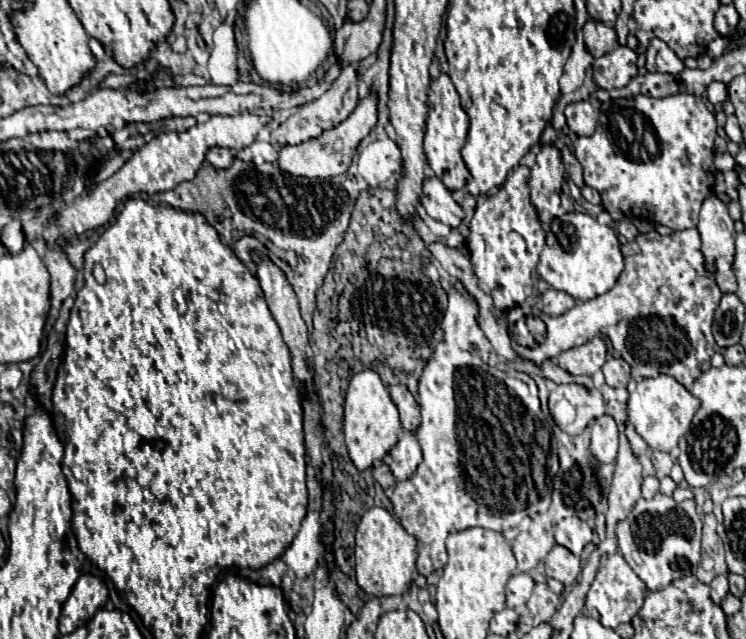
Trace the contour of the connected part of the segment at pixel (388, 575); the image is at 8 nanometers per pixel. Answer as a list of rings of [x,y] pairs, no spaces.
[[[371,507],[357,527],[355,571],[359,587],[375,597],[405,595],[413,583],[417,565],[417,539],[409,535],[401,523],[381,507]]]

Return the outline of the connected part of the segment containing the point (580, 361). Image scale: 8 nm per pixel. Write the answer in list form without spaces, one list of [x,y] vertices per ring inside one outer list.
[[[591,339],[585,345],[573,347],[559,355],[559,367],[571,375],[595,375],[605,363],[607,347],[601,339]]]

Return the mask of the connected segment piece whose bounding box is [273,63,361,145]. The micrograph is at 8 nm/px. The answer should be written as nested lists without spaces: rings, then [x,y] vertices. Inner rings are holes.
[[[353,63],[345,65],[341,75],[333,81],[333,85],[331,85],[331,89],[327,93],[323,93],[319,99],[315,99],[311,103],[305,103],[295,115],[291,115],[281,125],[273,127],[275,139],[281,145],[297,145],[297,143],[303,143],[305,139],[313,139],[313,137],[321,135],[327,129],[333,129],[341,121],[345,121],[351,115],[351,111],[357,107],[357,103],[359,103],[359,81],[361,79],[357,75],[357,67]]]

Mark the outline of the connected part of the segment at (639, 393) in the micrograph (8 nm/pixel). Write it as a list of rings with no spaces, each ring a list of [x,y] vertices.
[[[659,375],[653,379],[643,379],[637,383],[635,391],[629,395],[627,411],[629,421],[633,423],[635,431],[643,437],[643,441],[657,449],[657,451],[671,451],[677,441],[689,429],[693,415],[699,411],[701,401],[693,397],[681,383],[677,383],[671,375]]]

